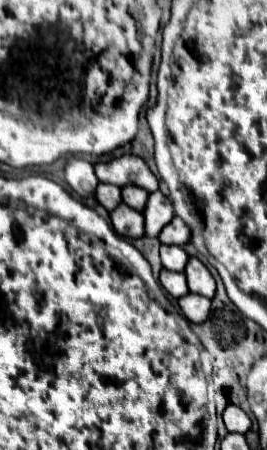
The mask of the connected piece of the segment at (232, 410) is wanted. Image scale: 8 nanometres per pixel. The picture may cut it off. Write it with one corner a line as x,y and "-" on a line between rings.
229,404
223,412
223,420
225,420
225,426
229,432
239,432
239,434
245,434
249,428
251,428
251,420
249,416
235,404

